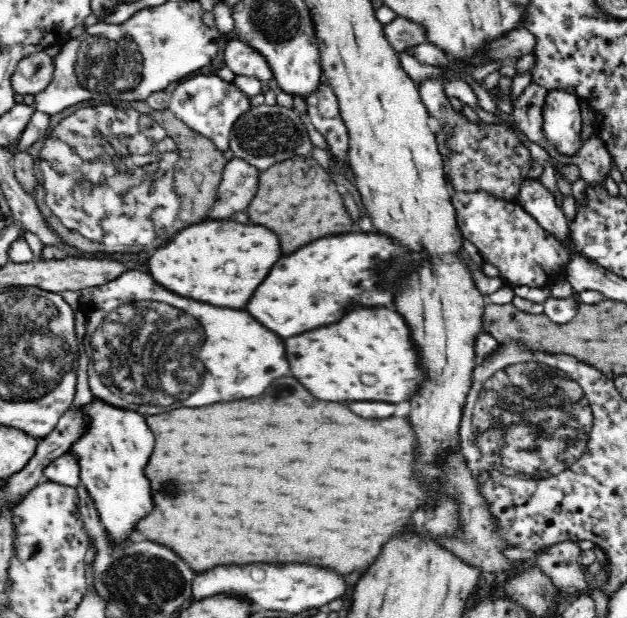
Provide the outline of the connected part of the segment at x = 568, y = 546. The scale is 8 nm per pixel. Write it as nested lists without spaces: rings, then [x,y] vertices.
[[[562,541],[542,548],[531,561],[562,590],[579,590],[582,597],[590,596],[588,579],[581,571],[578,541]]]

